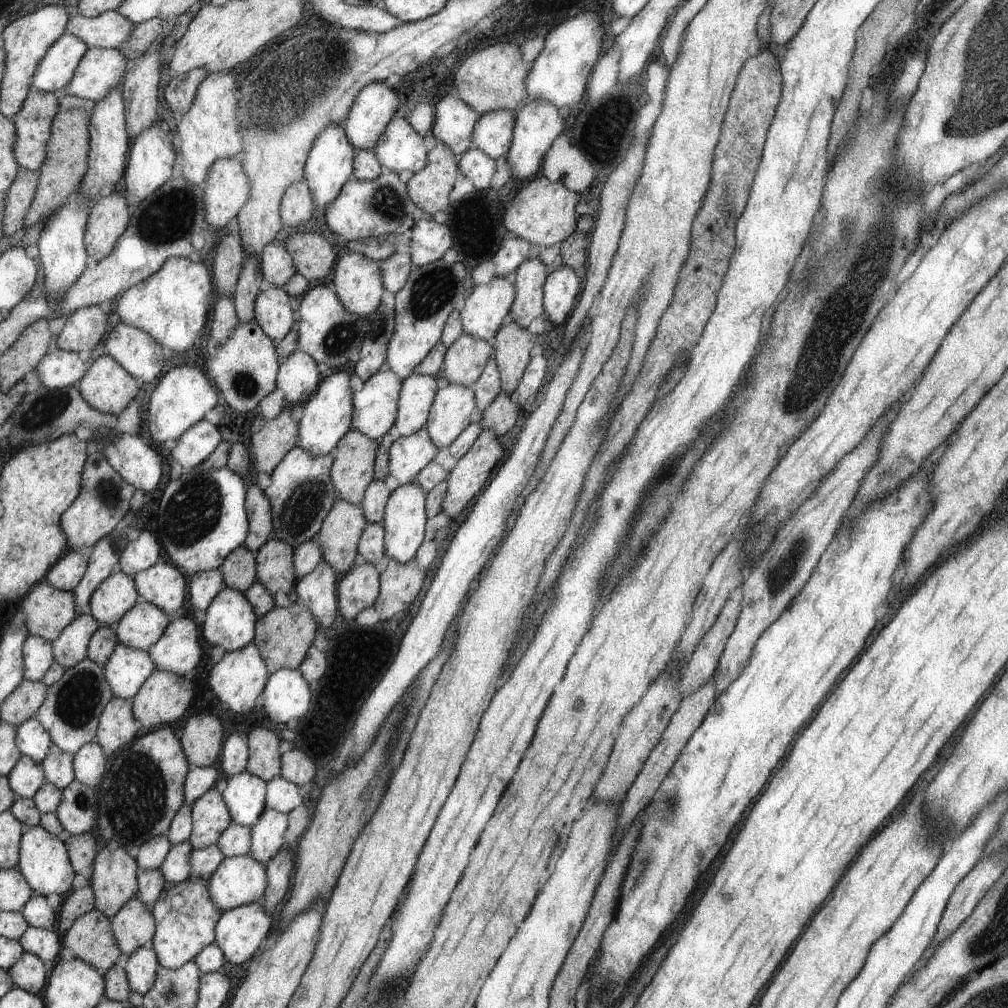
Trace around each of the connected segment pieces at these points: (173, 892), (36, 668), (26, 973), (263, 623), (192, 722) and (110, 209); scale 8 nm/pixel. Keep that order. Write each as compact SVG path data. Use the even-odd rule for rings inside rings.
M210 876L188 877L179 883L166 885L160 898L152 906L155 922L157 923L156 936L153 937L154 950L160 958L162 967L167 969L177 969L184 966L188 961L192 961L202 949L215 942L215 930L217 922L221 920L223 910L213 901L211 890L209 889Z
M30 634L23 650L26 679L42 681L45 674L56 664L53 644L48 639Z
M24 951L11 968L17 987L41 995L49 980L48 969L38 955Z
M298 601L286 608L274 607L260 617L253 643L256 643L262 650L271 675L272 672L280 669L298 669L307 657L308 648L312 646L316 632L318 632L318 622L314 620L314 613L306 604Z
M198 712L186 720L181 738L190 767L212 766L222 754L224 726L220 718L208 712Z
M112 192L92 206L86 246L96 262L113 254L117 242L125 234L128 220L131 220L126 202L122 195Z

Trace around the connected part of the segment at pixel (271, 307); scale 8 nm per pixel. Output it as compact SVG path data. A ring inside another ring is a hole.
M267 287L255 298L255 321L274 342L281 341L292 331L294 310L290 296L282 287Z

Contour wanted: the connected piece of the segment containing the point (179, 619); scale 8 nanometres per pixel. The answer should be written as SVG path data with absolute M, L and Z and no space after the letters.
M188 615L175 616L161 640L148 652L154 658L157 670L172 671L177 675L190 672L202 658L198 624Z

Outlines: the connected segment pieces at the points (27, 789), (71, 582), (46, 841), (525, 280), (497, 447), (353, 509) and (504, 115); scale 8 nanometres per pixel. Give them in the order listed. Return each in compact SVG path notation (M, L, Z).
M26 755L21 756L17 768L9 777L18 796L27 799L33 798L46 783L46 774L42 764Z
M68 550L66 556L51 567L44 580L61 591L73 591L89 568L88 552L90 550L82 550L82 552Z
M40 825L29 827L22 838L17 869L22 871L29 885L39 892L39 896L47 897L48 894L56 892L64 898L66 892L70 892L74 880L74 870L70 866L68 855L68 846L60 840L59 835L49 833Z
M538 258L525 261L512 275L515 278L516 298L512 320L528 328L528 324L544 312L542 286L545 286L550 271Z
M484 429L480 436L477 438L477 441L474 442L473 448L469 450L452 468L447 476L447 491L442 501L442 510L446 513L452 520L458 518L468 502L478 494L482 492L482 488L486 486L494 466L498 466L498 462L504 458L504 448L502 444L498 442L496 438L496 433L492 429Z
M338 499L317 534L323 560L338 572L349 572L358 553L359 541L368 524L361 505Z
M507 109L485 113L473 129L473 148L479 149L490 158L508 154L513 143L516 118Z

